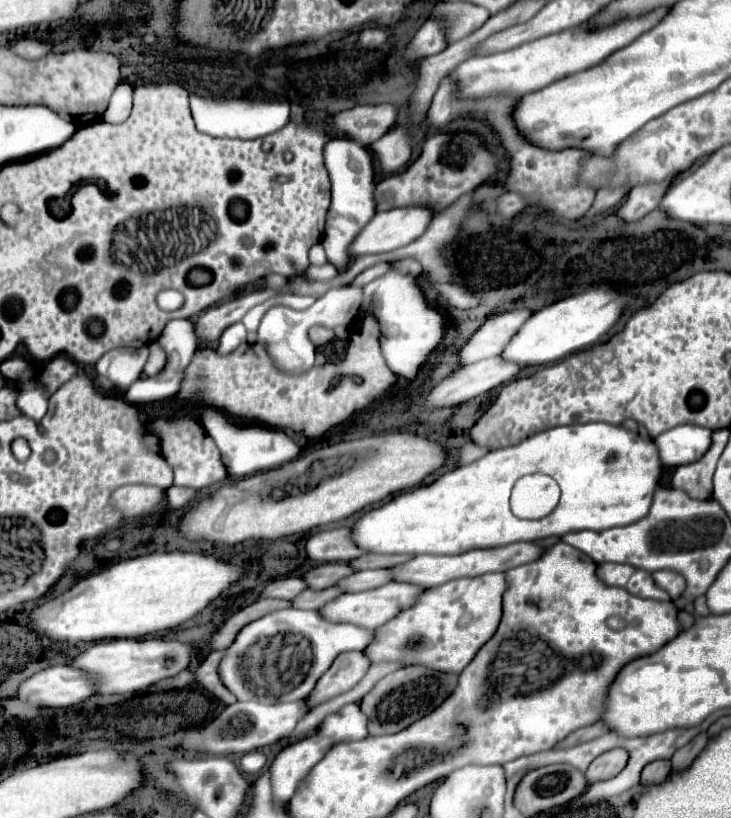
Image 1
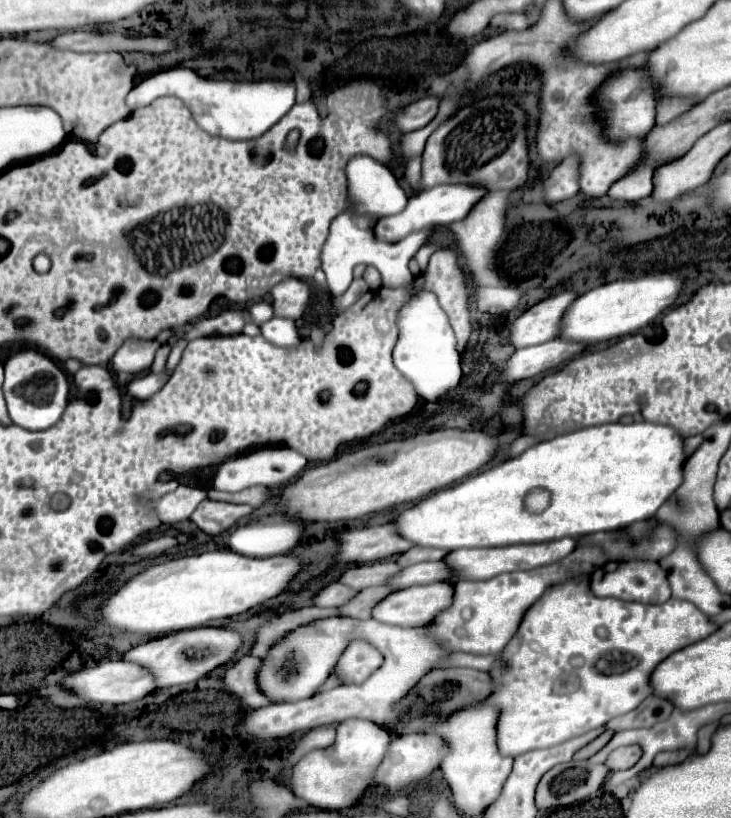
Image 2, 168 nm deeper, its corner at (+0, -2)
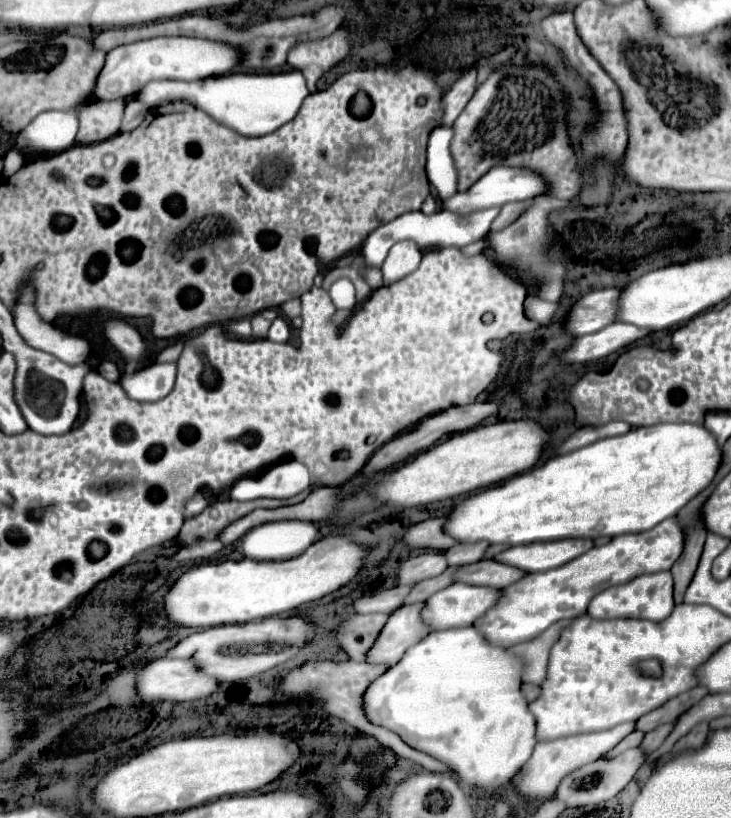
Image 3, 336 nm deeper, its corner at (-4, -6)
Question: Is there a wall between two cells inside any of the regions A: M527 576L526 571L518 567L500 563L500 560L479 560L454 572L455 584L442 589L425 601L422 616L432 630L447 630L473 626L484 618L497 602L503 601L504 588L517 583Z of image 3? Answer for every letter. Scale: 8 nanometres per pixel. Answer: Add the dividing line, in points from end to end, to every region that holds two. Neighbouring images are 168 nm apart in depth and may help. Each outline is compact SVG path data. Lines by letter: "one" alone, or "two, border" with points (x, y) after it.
A: two, border (456, 582), (466, 581), (479, 583), (484, 586), (503, 588)

